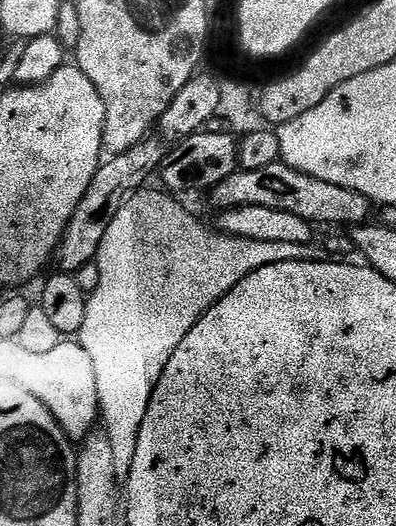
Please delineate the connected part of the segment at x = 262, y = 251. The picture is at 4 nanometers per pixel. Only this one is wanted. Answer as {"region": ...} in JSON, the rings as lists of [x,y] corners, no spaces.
{"region":[[[139,190],[133,196],[126,199],[124,206],[120,206],[120,214],[116,214],[116,218],[112,218],[108,230],[104,234],[104,242],[100,242],[100,250],[96,257],[96,263],[100,270],[100,286],[96,286],[94,292],[88,296],[88,314],[84,318],[84,326],[80,333],[80,342],[84,346],[84,350],[88,350],[88,354],[92,357],[92,366],[96,370],[96,386],[99,407],[99,417],[104,435],[108,438],[112,447],[112,454],[115,455],[116,478],[120,484],[124,484],[130,476],[132,461],[136,456],[137,438],[139,437],[140,425],[144,422],[144,416],[147,414],[148,402],[151,401],[152,392],[156,388],[156,383],[160,380],[160,375],[164,374],[164,366],[168,366],[168,358],[172,358],[172,354],[176,354],[176,346],[180,346],[180,342],[184,342],[184,337],[188,335],[188,330],[192,330],[192,326],[196,326],[196,322],[200,322],[200,318],[211,308],[216,302],[220,302],[220,298],[224,298],[224,294],[228,294],[228,290],[232,290],[232,286],[236,286],[236,282],[240,282],[244,278],[248,278],[248,274],[252,274],[252,270],[260,270],[260,266],[272,266],[276,262],[324,262],[331,263],[332,256],[326,248],[317,248],[317,243],[301,245],[299,243],[287,242],[260,242],[251,238],[230,236],[226,232],[221,232],[217,227],[209,228],[206,224],[201,224],[184,205],[181,204],[177,195],[171,194],[169,191],[150,192],[151,190]]]}

